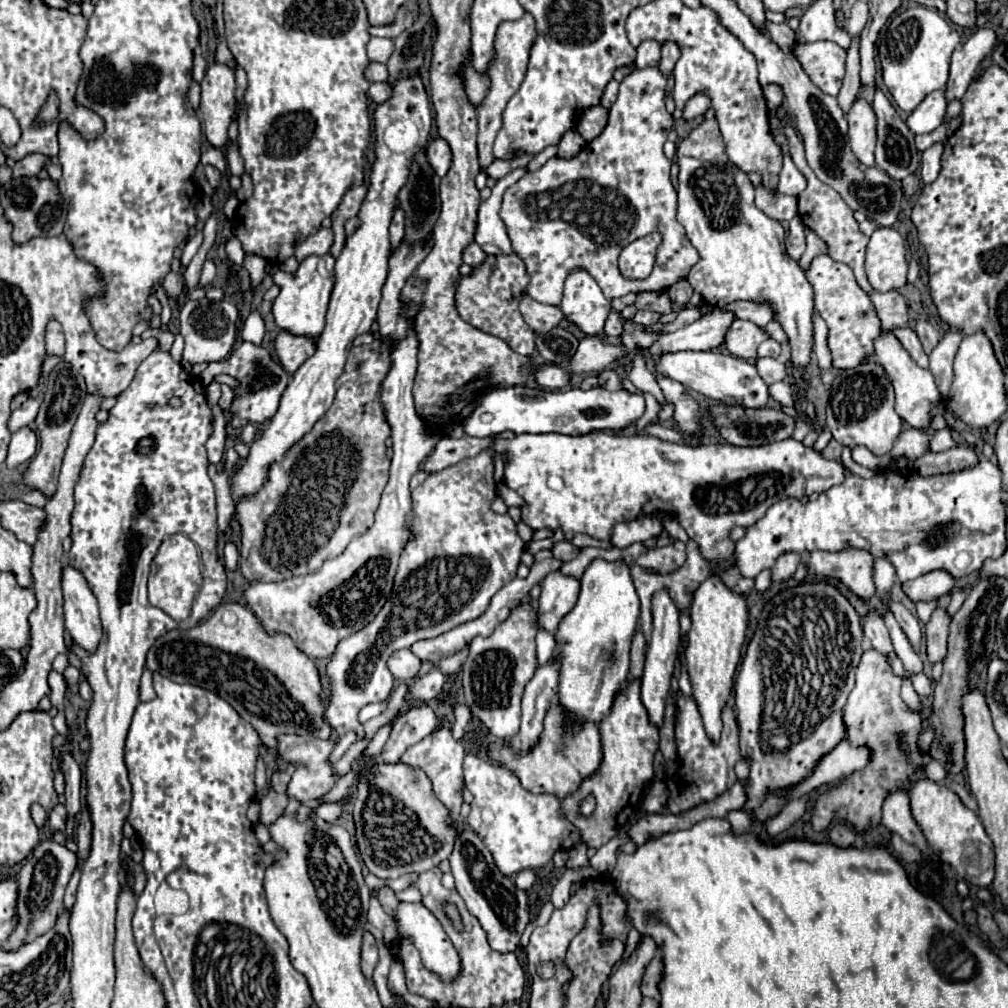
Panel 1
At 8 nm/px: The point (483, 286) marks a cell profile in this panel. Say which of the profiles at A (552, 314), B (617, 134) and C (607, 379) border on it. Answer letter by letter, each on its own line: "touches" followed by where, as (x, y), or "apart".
A: touches (519, 302)
B: touches (525, 267)
C: apart

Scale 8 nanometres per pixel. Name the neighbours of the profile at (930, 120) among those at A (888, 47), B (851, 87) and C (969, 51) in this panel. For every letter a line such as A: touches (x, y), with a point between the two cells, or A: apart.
A: touches (924, 99)
B: apart
C: touches (945, 95)

